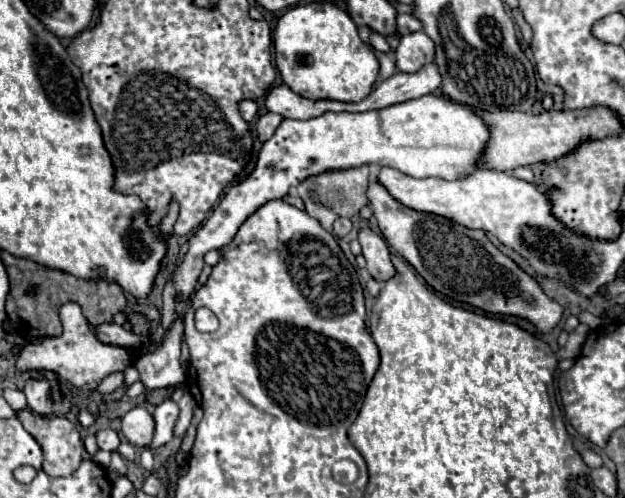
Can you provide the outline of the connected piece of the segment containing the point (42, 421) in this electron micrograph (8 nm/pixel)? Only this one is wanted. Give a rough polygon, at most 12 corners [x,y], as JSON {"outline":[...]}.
{"outline":[[17,417],[41,445],[47,475],[75,473],[83,441],[65,417]]}

